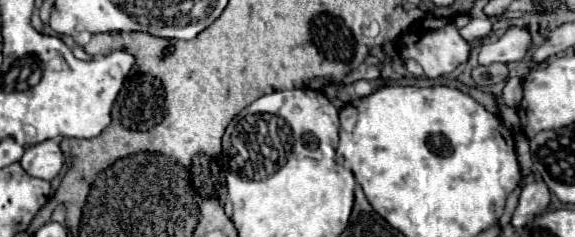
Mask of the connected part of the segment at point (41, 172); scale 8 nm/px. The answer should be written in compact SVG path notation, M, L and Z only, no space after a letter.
M49 139L33 147L27 147L19 163L31 177L51 181L63 167L63 153L59 149L59 143Z

